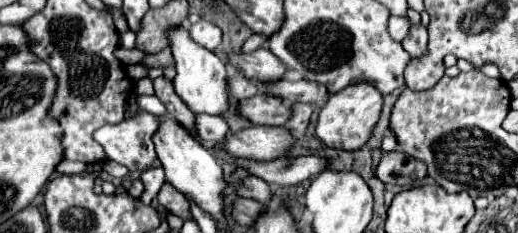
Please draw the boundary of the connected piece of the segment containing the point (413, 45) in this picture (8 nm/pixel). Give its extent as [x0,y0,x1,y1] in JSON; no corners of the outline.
[403,23,427,57]

